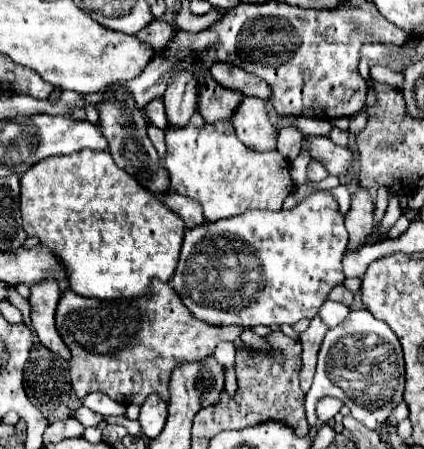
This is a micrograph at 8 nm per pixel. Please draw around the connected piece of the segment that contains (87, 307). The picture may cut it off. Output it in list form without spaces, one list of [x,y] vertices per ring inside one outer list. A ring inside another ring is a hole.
[[[160,281],[160,287],[152,287],[150,293],[144,293],[142,297],[130,297],[130,337],[128,337],[128,303],[110,303],[102,299],[88,299],[74,291],[66,291],[60,297],[58,313],[56,313],[56,325],[58,333],[66,341],[66,345],[72,351],[70,359],[70,379],[76,395],[82,399],[86,393],[102,391],[108,397],[112,397],[118,403],[130,405],[142,405],[144,399],[158,391],[164,399],[168,399],[168,381],[170,373],[176,365],[182,361],[202,359],[214,353],[216,345],[220,341],[236,341],[248,327],[224,327],[224,325],[210,325],[198,317],[194,317],[186,305],[182,303],[180,295],[168,285]]]

